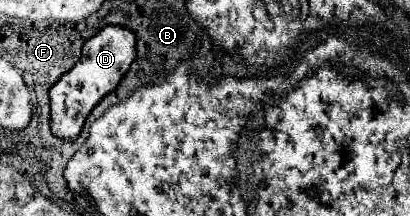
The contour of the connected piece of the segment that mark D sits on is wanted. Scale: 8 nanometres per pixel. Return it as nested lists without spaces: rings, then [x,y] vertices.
[[[107,26],[99,34],[89,38],[83,46],[81,60],[67,74],[63,74],[49,90],[51,132],[67,140],[77,138],[89,112],[97,106],[101,98],[105,98],[109,92],[117,88],[119,80],[129,70],[133,58],[135,58],[135,34],[131,34],[131,30],[119,26]]]

